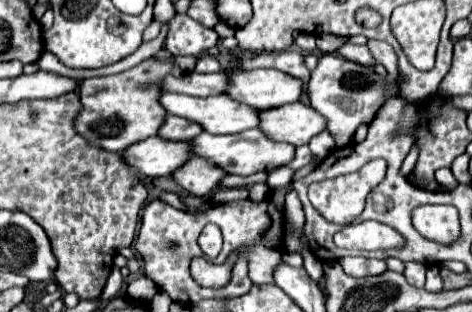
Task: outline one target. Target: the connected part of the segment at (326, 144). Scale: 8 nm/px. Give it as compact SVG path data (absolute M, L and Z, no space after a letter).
M325 132L325 134L317 136L317 138L315 138L315 142L311 142L311 144L309 144L309 148L311 148L311 152L313 152L319 160L325 160L325 158L327 158L327 154L329 154L331 150L335 150L333 136L329 136L329 134Z

